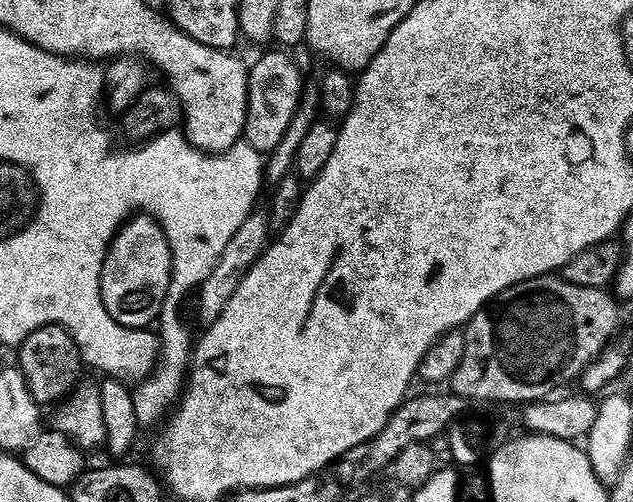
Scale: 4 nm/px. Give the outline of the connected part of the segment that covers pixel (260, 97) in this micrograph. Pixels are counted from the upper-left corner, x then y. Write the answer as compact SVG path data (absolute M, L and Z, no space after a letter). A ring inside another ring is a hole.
M276 49L263 56L255 65L252 64L248 77L247 117L243 139L250 143L254 150L269 155L292 125L292 119L302 104L303 77L292 59Z

